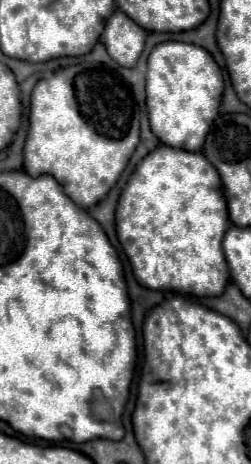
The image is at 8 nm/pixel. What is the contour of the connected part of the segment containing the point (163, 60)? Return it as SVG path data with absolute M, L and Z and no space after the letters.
M168 41L156 45L148 57L146 109L152 133L170 147L200 151L218 115L222 99L222 73L212 55L192 43Z

